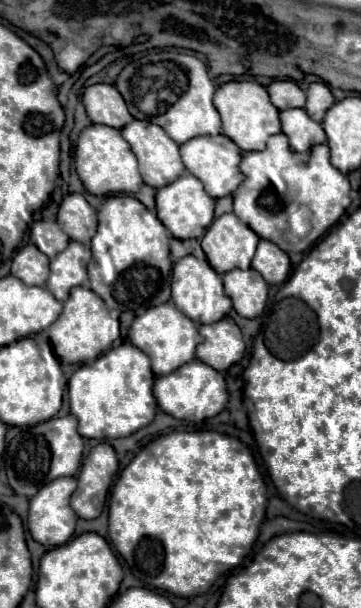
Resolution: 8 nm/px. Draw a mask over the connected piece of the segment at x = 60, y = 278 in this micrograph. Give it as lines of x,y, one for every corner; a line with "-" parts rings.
70,242
66,250
62,250
56,258
52,258
46,288
58,300
64,302
74,286
82,286
86,282
88,262
90,262
90,248
80,242

